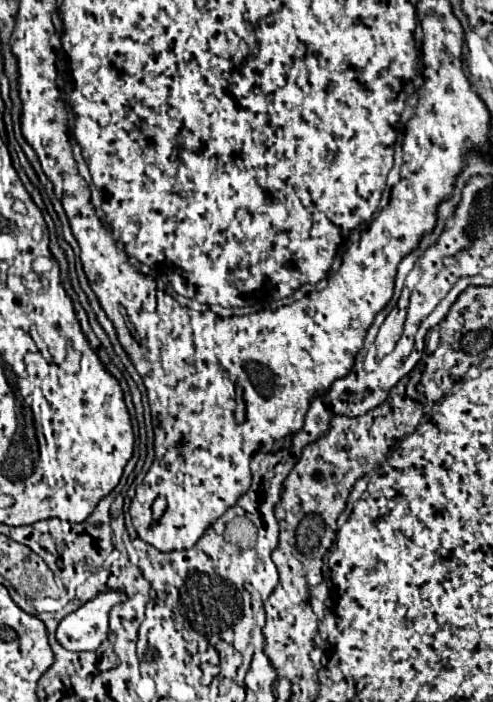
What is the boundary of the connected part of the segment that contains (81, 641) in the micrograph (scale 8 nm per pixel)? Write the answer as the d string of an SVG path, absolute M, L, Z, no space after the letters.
M103 591L93 601L67 615L57 627L57 641L69 651L95 651L107 639L107 613L125 595L117 591Z

